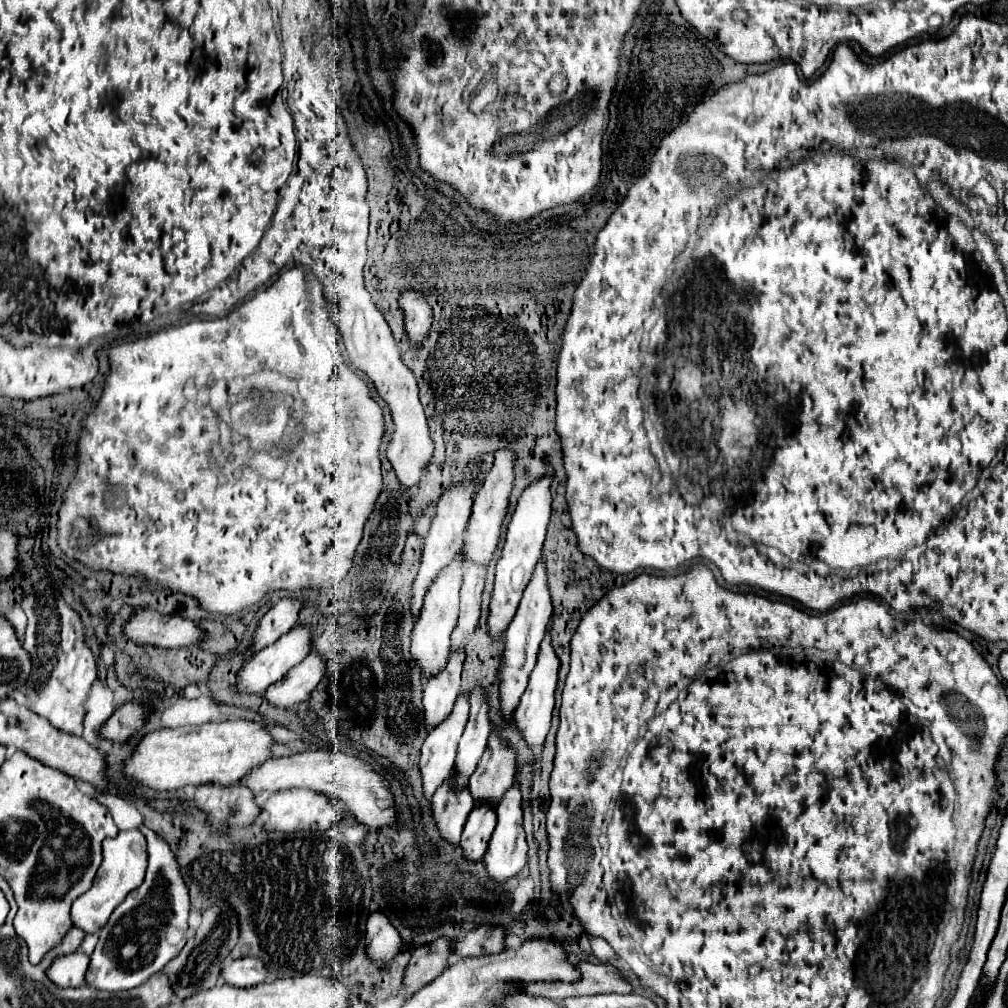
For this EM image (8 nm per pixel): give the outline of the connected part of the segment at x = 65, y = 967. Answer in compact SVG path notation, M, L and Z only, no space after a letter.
M80 950L74 954L62 956L50 966L48 978L60 988L78 988L84 984L84 974L86 974L88 962L90 962L90 958Z

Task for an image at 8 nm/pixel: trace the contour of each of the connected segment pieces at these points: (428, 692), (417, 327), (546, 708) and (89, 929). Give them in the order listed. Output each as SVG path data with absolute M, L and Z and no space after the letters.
M450 650L450 664L446 664L446 668L438 676L430 676L430 680L426 680L422 704L426 712L428 730L440 724L452 712L454 700L460 692L462 664L464 664L464 652Z
M414 290L402 292L400 306L406 316L404 322L406 322L408 340L412 344L420 344L428 336L428 330L430 330L430 316L432 316L430 306L422 298L422 294L418 294Z
M546 630L546 636L540 644L540 652L538 652L538 660L536 660L536 666L530 674L530 682L528 682L528 688L526 692L522 694L522 700L520 700L520 706L516 708L516 722L518 722L518 728L522 730L526 742L534 748L534 758L540 756L542 752L542 744L544 744L544 738L548 734L548 728L550 728L550 718L552 718L552 710L554 710L554 692L556 692L556 686L558 686L558 668L560 668L560 660L552 648L552 640L550 640L550 634Z
M126 830L114 838L106 838L102 842L102 864L98 868L92 888L84 892L80 898L76 898L72 904L74 926L82 928L86 934L98 934L102 930L102 924L106 924L106 920L110 918L110 912L126 898L130 890L142 884L144 872L146 872L146 840L138 830Z

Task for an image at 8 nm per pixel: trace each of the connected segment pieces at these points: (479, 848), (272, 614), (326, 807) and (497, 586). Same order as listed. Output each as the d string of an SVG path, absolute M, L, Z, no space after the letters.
M482 802L470 812L460 840L460 846L464 848L464 854L470 860L480 860L484 856L494 826L496 826L496 812L490 802Z
M282 598L280 602L276 602L260 620L260 626L254 634L252 652L258 652L260 648L276 642L282 634L286 634L298 622L302 606L304 604L294 598Z
M290 788L276 792L264 806L268 816L266 830L280 830L280 832L296 832L296 830L328 830L332 822L340 820L346 808L336 800L326 800L322 792L310 792L308 788Z
M542 476L536 482L532 482L520 496L518 506L514 510L514 516L508 526L506 534L506 544L502 548L502 556L496 564L496 582L494 582L494 592L490 600L490 616L488 616L488 634L492 640L500 640L504 630L508 628L510 620L516 614L518 602L522 598L522 592L526 584L530 582L532 570L542 554L542 544L548 532L548 522L552 516L552 496L550 496L550 486L552 480L550 476Z

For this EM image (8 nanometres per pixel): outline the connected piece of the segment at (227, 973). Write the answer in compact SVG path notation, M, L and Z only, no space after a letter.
M240 958L230 962L228 966L224 966L222 970L224 980L230 986L254 986L254 984L262 984L268 978L266 966L262 964L262 960L258 958Z

